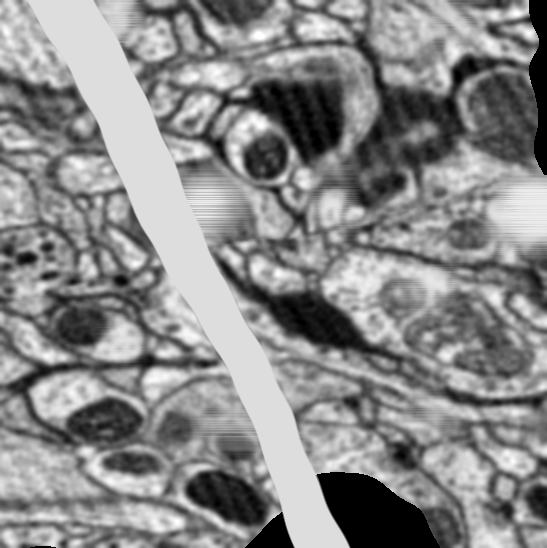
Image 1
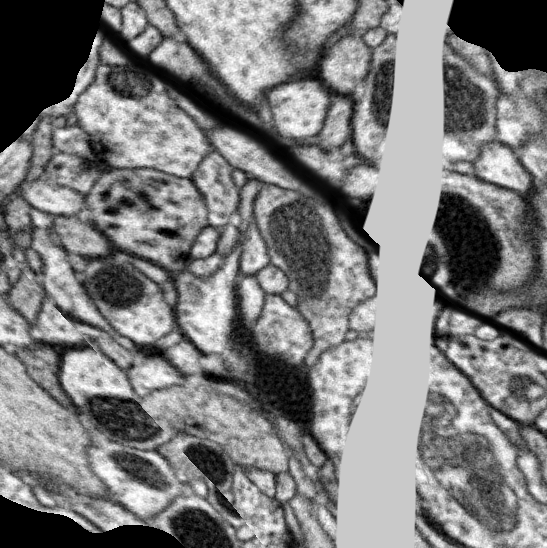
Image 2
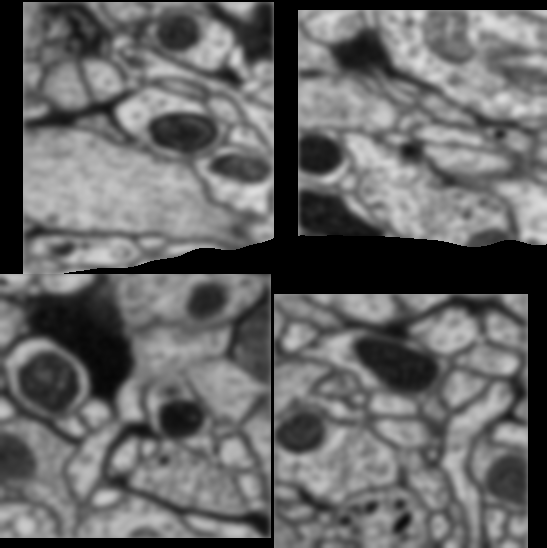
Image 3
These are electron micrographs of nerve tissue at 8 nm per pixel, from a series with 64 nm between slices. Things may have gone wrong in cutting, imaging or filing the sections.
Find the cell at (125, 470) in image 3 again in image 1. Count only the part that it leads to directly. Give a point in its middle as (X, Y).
(331, 205)

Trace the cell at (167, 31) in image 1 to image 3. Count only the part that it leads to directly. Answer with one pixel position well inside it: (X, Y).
(452, 329)

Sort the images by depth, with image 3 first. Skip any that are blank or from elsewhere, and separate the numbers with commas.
3, 2, 1

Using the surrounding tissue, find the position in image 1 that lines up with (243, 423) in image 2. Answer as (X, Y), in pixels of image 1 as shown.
(286, 374)

